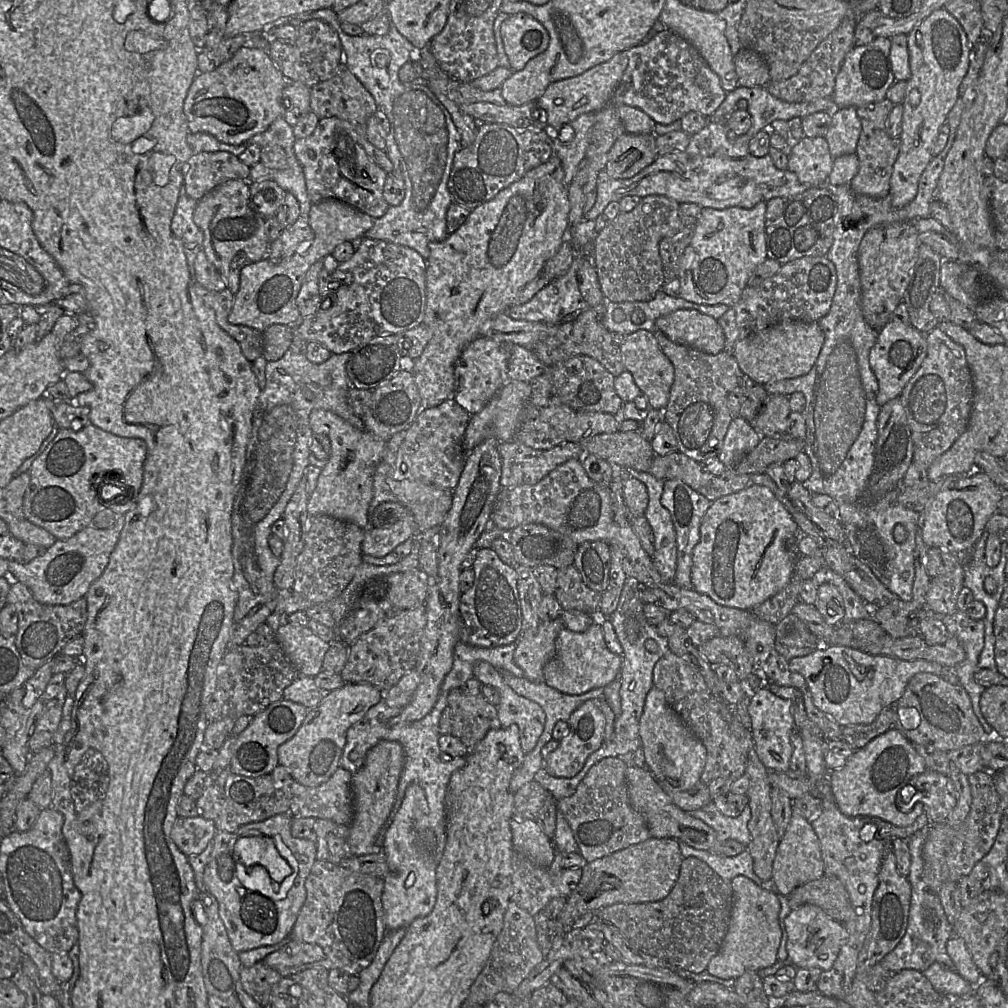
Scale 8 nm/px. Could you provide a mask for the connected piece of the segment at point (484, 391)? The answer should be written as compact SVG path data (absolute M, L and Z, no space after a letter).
M479 337L462 351L454 368L453 398L470 415L481 411L508 381L508 361L513 344Z

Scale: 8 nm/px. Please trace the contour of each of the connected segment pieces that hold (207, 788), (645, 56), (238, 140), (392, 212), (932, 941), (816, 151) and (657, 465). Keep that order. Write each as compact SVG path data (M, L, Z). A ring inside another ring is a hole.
M196 770L186 782L184 794L195 801L199 816L212 821L219 816L224 794L215 781L214 772Z
M664 29L649 41L622 51L628 58L628 65L622 79L610 100L610 105L629 105L644 111L655 123L671 124L692 111L705 117L712 115L724 101L726 92L722 89L718 75L709 67L697 49L673 31Z
M253 45L242 46L216 69L198 73L194 78L184 101L190 132L207 132L232 145L244 143L283 116L282 92L286 82L268 53Z
M323 8L279 18L271 23L271 28L282 24L298 28L302 22L310 19L322 20L337 32L342 46L343 62L370 92L378 109L386 114L390 122L390 131L385 136L385 151L393 163L392 174L400 176L404 181L405 196L399 205L390 206L382 217L375 219L373 227L365 233L365 238L409 247L428 260L429 244L441 242L449 235L446 213L453 201L448 190L448 179L454 156L462 148L461 134L447 109L427 85L402 83L399 80L400 68L407 62L413 61L417 50L397 31L391 20L386 35L351 36L342 30L338 13L332 8ZM376 49L386 49L390 52L390 62L387 66L390 78L389 82L384 84L381 84L373 74L371 55Z
M918 831L907 842L911 855L910 871L907 875L911 884L908 927L904 937L896 948L879 963L893 973L902 970L923 972L935 962L954 969L953 962L947 953L947 942L953 936L953 926L946 917L939 895L931 892L923 881L922 847L925 842L925 831Z
M804 136L792 143L787 169L796 174L800 182L815 187L827 182L833 160L825 137Z
M679 451L671 452L664 456L655 455L649 472L656 478L663 481L672 479L681 480L688 486L690 486L693 490L705 496L711 502L719 499L720 497L735 493L754 484L766 486L784 505L791 517L792 512L795 509L795 506L789 499L788 494L784 494L782 491L780 491L775 482L766 473L739 474L734 469L726 469L720 475L713 475L711 473L703 471L699 465L699 462Z

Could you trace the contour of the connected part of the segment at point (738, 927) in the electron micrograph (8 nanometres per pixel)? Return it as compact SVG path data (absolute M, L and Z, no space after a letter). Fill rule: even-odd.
M746 876L731 880L733 908L727 934L719 952L710 960L707 972L717 978L737 979L747 971L759 971L777 961L782 931L779 924L781 904L777 893L768 886L757 885Z

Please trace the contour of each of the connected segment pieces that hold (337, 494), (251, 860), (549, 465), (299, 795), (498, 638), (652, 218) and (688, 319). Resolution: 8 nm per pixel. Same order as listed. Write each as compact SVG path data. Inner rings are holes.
M314 409L309 416L313 433L329 437L331 454L318 477L317 485L308 498L310 516L327 515L352 522L360 528L369 528L369 506L373 498L375 471L380 464L386 441L375 437L366 429L360 430L340 416L323 409Z
M262 835L239 839L234 845L234 855L245 866L264 867L271 880L280 884L292 873L292 869L277 852L273 839Z
M513 440L499 443L498 451L502 463L502 488L534 485L559 465L572 458L582 459L585 455L578 442L561 443L550 449L537 450Z
M279 764L270 774L276 788L283 791L288 798L292 818L327 819L336 824L350 825L353 818L353 796L351 791L353 774L348 770L339 766L326 782L314 787L307 787L298 783L286 768Z
M491 548L480 549L471 568L475 574L474 583L467 592L461 594L459 605L462 623L467 628L467 644L490 648L516 643L522 635L522 613L515 568L505 564Z
M662 195L643 197L629 212L620 212L597 235L594 242L594 267L604 300L612 302L650 301L662 289L665 278L659 243L685 226L679 213L680 204Z
M676 310L659 317L655 324L670 340L707 354L725 349L725 335L717 320L697 310Z

